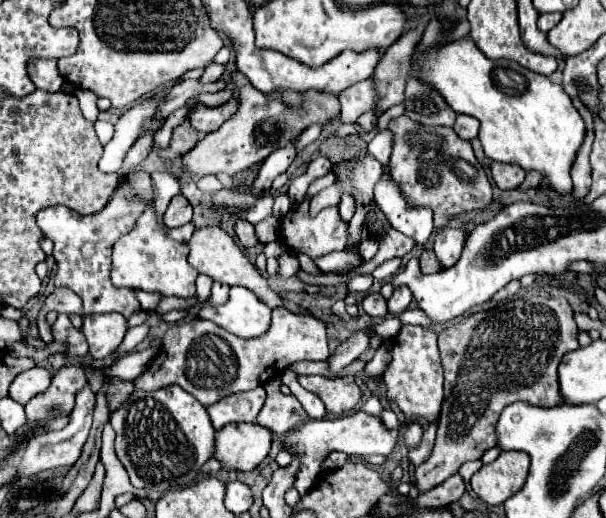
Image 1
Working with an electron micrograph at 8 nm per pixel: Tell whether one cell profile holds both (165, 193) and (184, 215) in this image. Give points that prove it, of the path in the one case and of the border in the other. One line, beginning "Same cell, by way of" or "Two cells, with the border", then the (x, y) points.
Two cells, with the border (163, 224), (162, 219), (164, 213), (166, 212), (166, 209), (168, 208), (169, 202), (171, 201), (171, 198), (175, 194), (180, 194)

